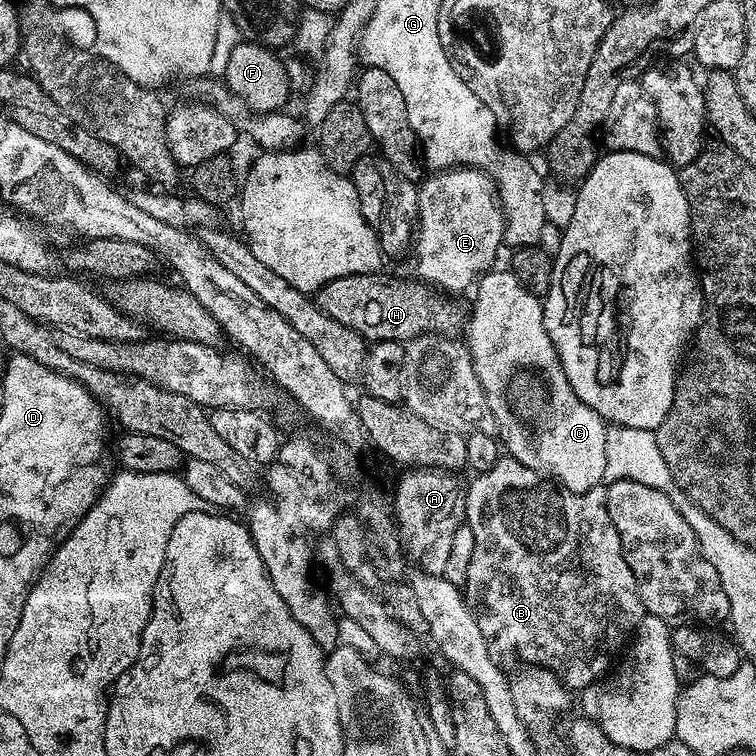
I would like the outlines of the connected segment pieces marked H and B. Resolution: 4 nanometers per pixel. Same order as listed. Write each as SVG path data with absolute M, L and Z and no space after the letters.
M380 272L346 274L321 284L314 294L316 307L322 310L322 314L334 318L334 322L350 326L350 330L368 342L407 342L425 334L456 338L465 331L466 308L456 301L459 299L415 279L399 280L396 276L384 275Z
M507 454L501 455L498 466L494 466L494 470L486 470L471 478L473 479L472 484L470 480L466 488L468 497L466 498L464 515L466 525L474 532L474 552L470 560L466 588L469 593L472 591L476 595L475 607L480 612L481 610L488 612L482 616L482 625L484 635L491 643L492 652L501 661L508 660L511 656L517 656L518 659L525 660L523 662L525 665L549 668L554 675L564 681L569 689L583 690L588 688L609 671L608 663L611 662L612 655L620 647L623 649L629 643L641 618L646 615L644 603L638 594L634 574L627 562L624 561L624 551L622 550L622 542L618 538L618 530L615 529L614 522L610 518L607 491L603 487L597 486L588 492L571 492L569 488L557 484L555 480L545 478L541 473L522 466L522 462L518 462L513 456Z

